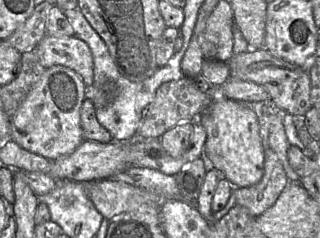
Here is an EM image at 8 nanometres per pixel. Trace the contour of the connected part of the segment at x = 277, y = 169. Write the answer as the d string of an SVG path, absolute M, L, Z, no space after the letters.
M268 147L264 156L264 174L262 179L255 185L249 187L233 187L232 193L236 203L248 211L251 216L259 216L268 210L283 192L289 179L275 152Z

